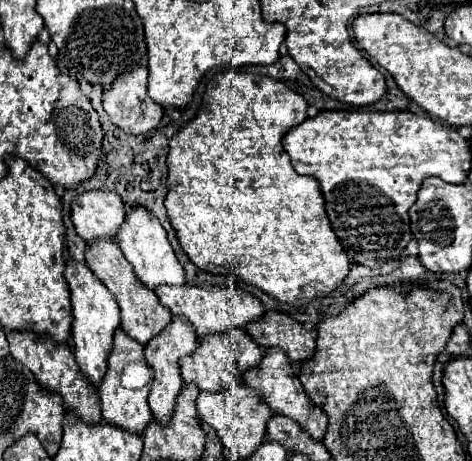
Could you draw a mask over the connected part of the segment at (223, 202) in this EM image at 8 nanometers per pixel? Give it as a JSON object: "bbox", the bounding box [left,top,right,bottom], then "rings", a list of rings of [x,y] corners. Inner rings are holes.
{"bbox":[165,68,351,304],"rings":[[[225,68],[221,71],[221,74],[215,76],[211,81],[213,82],[207,86],[207,92],[205,92],[205,98],[203,98],[205,102],[203,102],[203,108],[201,108],[199,116],[195,120],[187,122],[173,136],[173,140],[169,142],[169,158],[167,158],[167,164],[169,164],[169,194],[165,198],[165,208],[167,208],[167,216],[171,220],[171,226],[177,232],[181,248],[185,248],[189,260],[197,268],[201,268],[203,272],[228,276],[233,270],[233,274],[239,276],[243,282],[263,290],[265,294],[269,294],[271,298],[275,298],[281,304],[309,304],[319,296],[327,296],[327,294],[335,292],[343,284],[343,280],[349,276],[351,262],[349,262],[347,254],[343,252],[343,246],[339,244],[337,236],[331,230],[329,218],[325,214],[325,200],[323,200],[319,182],[313,180],[311,176],[299,176],[293,170],[293,166],[289,162],[289,156],[283,150],[283,142],[281,142],[285,132],[289,132],[291,128],[295,128],[297,124],[301,124],[307,118],[305,100],[279,80],[273,80],[273,78],[267,78],[267,76],[261,76],[261,74],[237,72],[233,68]]]}

